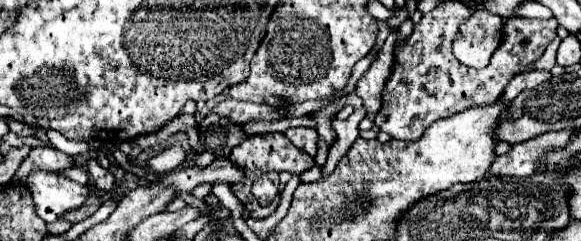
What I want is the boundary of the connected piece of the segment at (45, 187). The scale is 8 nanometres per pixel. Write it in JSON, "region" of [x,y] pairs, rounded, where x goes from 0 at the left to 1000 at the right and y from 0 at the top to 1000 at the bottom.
{"region":[[[55,714],[45,747],[48,788],[55,797],[59,880],[76,921],[93,921],[110,871],[145,846],[148,772],[138,772],[127,747],[107,739],[96,714]]]}

